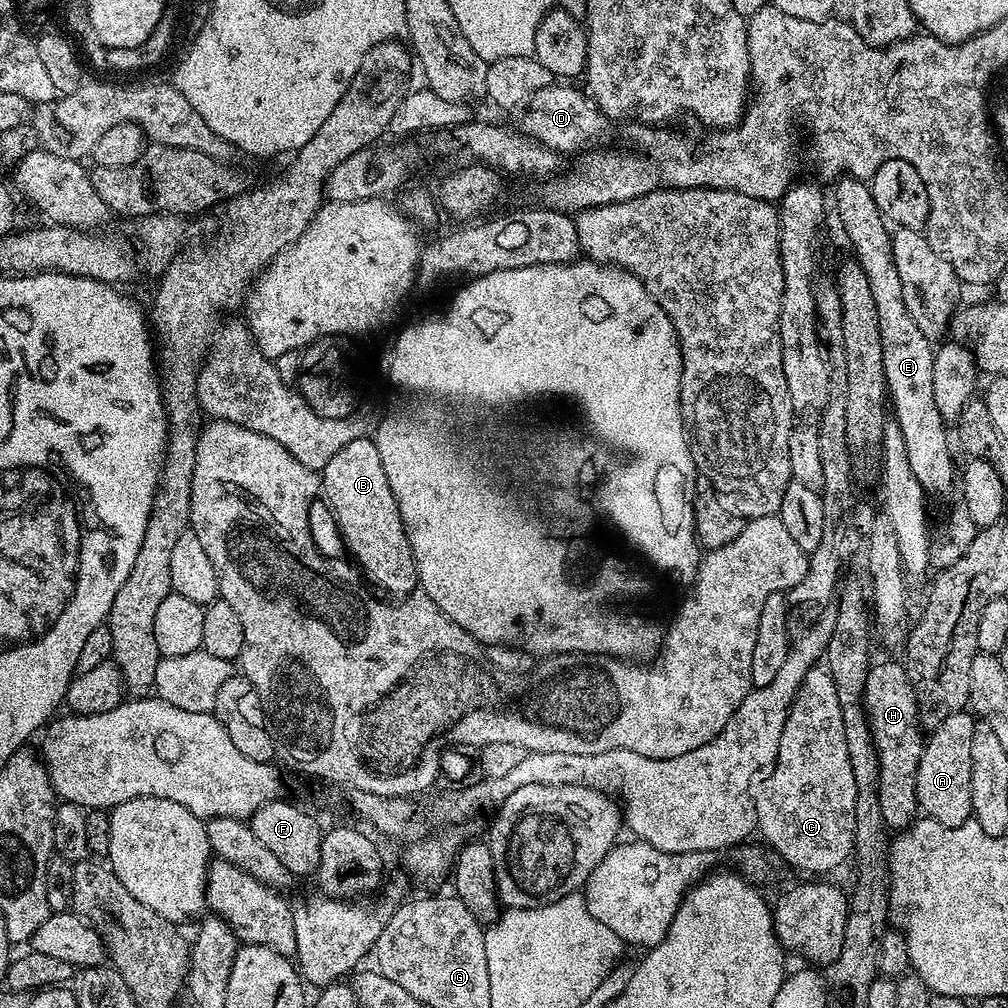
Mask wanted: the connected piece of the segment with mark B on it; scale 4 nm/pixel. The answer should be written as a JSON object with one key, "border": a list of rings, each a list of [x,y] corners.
{"border":[[[363,436],[349,442],[326,462],[322,469],[322,500],[328,503],[344,540],[356,555],[360,568],[380,588],[385,588],[392,598],[406,598],[417,591],[420,579],[398,514],[398,502],[394,502],[394,490],[382,470],[382,458],[378,458],[375,439]]]}

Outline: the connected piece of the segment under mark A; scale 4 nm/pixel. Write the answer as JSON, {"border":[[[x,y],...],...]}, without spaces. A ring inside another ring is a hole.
{"border":[[[971,711],[955,712],[946,718],[924,741],[924,753],[918,764],[916,802],[919,811],[929,820],[937,820],[946,828],[962,826],[973,819],[970,776],[972,758],[970,744],[974,742],[977,721]]]}

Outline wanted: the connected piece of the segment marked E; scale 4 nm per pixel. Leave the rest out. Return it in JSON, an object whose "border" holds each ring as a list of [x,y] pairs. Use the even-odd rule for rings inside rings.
{"border":[[[841,175],[835,181],[834,187],[836,216],[852,243],[851,255],[860,263],[862,270],[866,270],[866,280],[870,282],[870,290],[874,294],[874,310],[878,310],[878,334],[882,334],[882,366],[884,382],[888,387],[886,396],[890,401],[891,415],[902,430],[902,442],[906,442],[906,458],[910,458],[910,470],[914,470],[914,478],[918,478],[925,493],[940,492],[952,484],[952,448],[948,445],[949,425],[934,402],[936,353],[933,341],[922,334],[922,330],[918,330],[918,322],[914,322],[914,318],[910,318],[910,310],[906,310],[906,298],[902,298],[902,282],[898,279],[898,268],[894,266],[890,224],[878,210],[871,187],[863,180],[846,175]]]}

